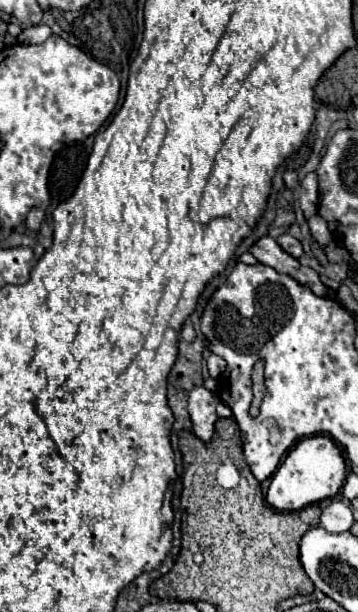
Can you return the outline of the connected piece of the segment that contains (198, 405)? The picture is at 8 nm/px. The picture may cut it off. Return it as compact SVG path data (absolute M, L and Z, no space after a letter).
M196 386L190 392L188 412L192 418L192 428L194 434L204 442L210 442L214 436L214 422L218 420L216 406L218 406L218 396L206 390L204 386Z

